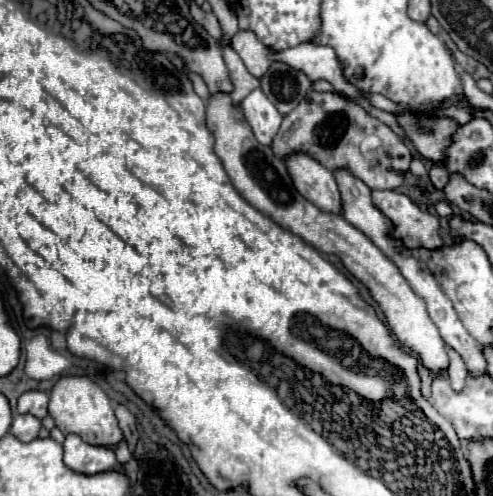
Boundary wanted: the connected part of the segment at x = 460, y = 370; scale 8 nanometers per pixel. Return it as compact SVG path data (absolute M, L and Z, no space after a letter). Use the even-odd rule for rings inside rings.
M448 348L448 352L450 352L450 368L448 368L446 374L448 374L448 378L450 378L452 390L454 390L454 392L462 392L464 386L466 386L466 376L468 376L466 366L462 364L462 358L460 358L452 348Z

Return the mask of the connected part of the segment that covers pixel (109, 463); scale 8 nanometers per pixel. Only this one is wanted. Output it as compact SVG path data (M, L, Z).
M68 434L64 442L64 464L80 474L98 474L116 468L116 454L108 446L92 446L80 436Z

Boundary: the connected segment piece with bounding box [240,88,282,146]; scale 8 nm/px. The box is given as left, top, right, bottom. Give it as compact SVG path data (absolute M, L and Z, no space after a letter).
M260 88L252 90L240 102L240 108L242 108L244 118L250 124L256 140L260 144L270 146L282 124L282 114L274 108L274 104L264 96L264 92Z

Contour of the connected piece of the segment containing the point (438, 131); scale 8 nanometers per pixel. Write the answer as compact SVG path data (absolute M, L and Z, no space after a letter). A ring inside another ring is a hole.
M400 114L398 122L406 130L406 136L414 142L416 150L432 162L442 160L442 152L446 144L450 144L450 138L458 128L458 124L450 118L436 120L416 114Z

